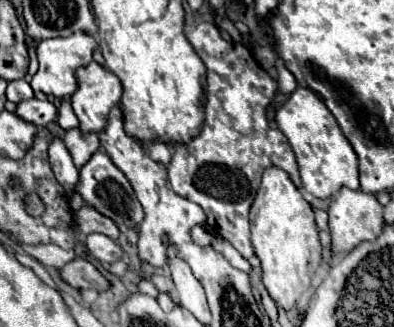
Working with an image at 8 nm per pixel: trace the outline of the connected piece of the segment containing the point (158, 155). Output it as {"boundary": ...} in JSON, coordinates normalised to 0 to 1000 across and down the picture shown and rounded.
{"boundary":[[[393,437],[393,443],[388,443],[388,450],[378,450],[368,468],[373,468],[388,492],[409,498],[414,511],[429,511],[429,498],[434,498],[434,450],[429,450],[429,443]]]}

